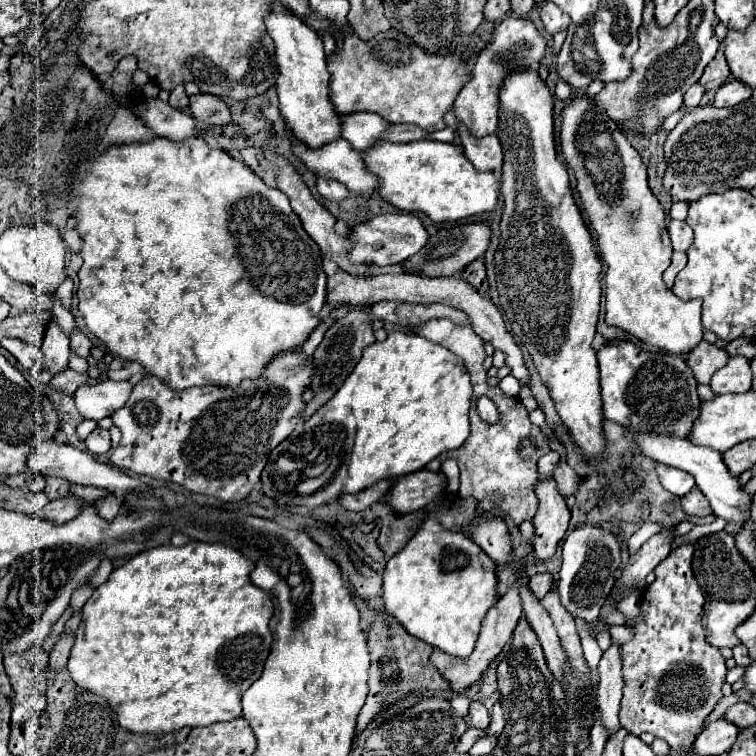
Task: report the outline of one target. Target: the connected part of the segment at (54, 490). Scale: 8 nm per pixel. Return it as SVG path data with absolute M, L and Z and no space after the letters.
M47 476L47 486L45 486L45 494L49 500L63 500L69 498L69 482L67 480L59 480L59 478L51 478Z

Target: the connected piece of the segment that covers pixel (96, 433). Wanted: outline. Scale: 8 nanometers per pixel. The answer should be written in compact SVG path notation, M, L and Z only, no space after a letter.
M95 428L87 438L85 438L85 446L91 454L107 454L111 450L111 436L109 430L101 430Z

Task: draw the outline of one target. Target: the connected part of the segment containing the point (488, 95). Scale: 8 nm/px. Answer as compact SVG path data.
M507 16L501 20L493 32L485 48L477 54L475 68L471 72L471 80L463 86L455 100L455 116L471 130L475 136L487 136L497 130L497 112L499 112L499 92L503 86L503 78L507 78L513 70L527 70L537 66L545 52L545 38L537 32L531 20L519 16Z

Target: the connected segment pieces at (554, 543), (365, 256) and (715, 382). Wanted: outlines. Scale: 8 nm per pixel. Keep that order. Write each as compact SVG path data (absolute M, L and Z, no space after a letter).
M545 478L537 482L535 486L537 498L539 498L539 510L533 518L535 526L535 536L533 536L533 548L535 556L541 562L549 562L563 536L567 534L569 528L569 508L563 498L559 498L557 486L551 478Z
M381 214L351 228L351 250L349 260L353 264L377 264L377 266L391 266L401 264L411 254L419 252L427 244L427 230L423 228L421 220L415 214Z
M731 356L731 360L713 374L709 382L715 394L727 392L747 392L751 390L751 368L749 360L743 356Z

